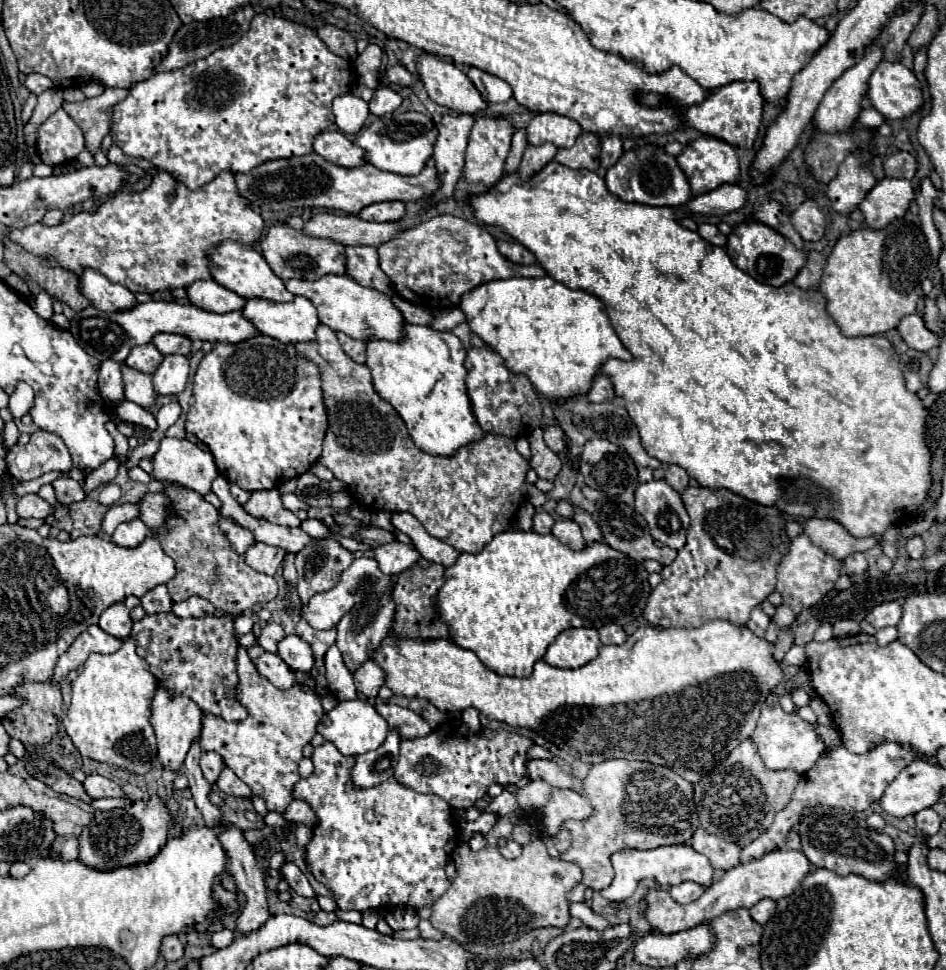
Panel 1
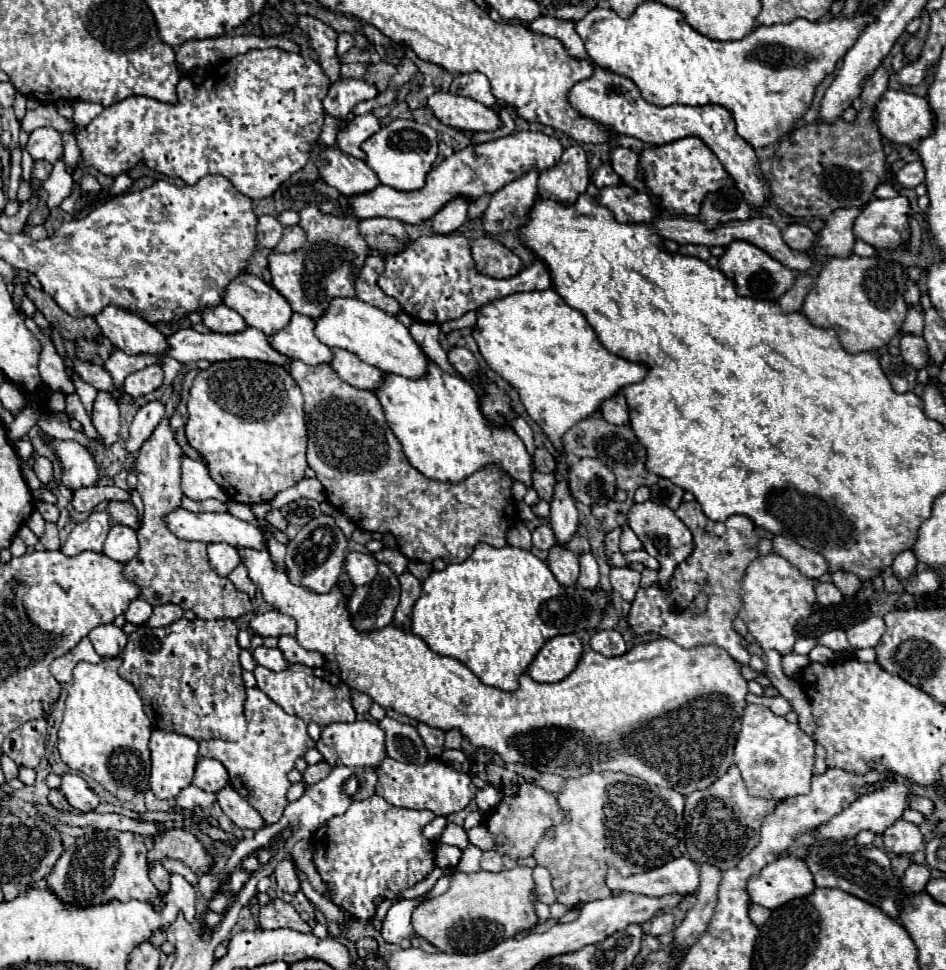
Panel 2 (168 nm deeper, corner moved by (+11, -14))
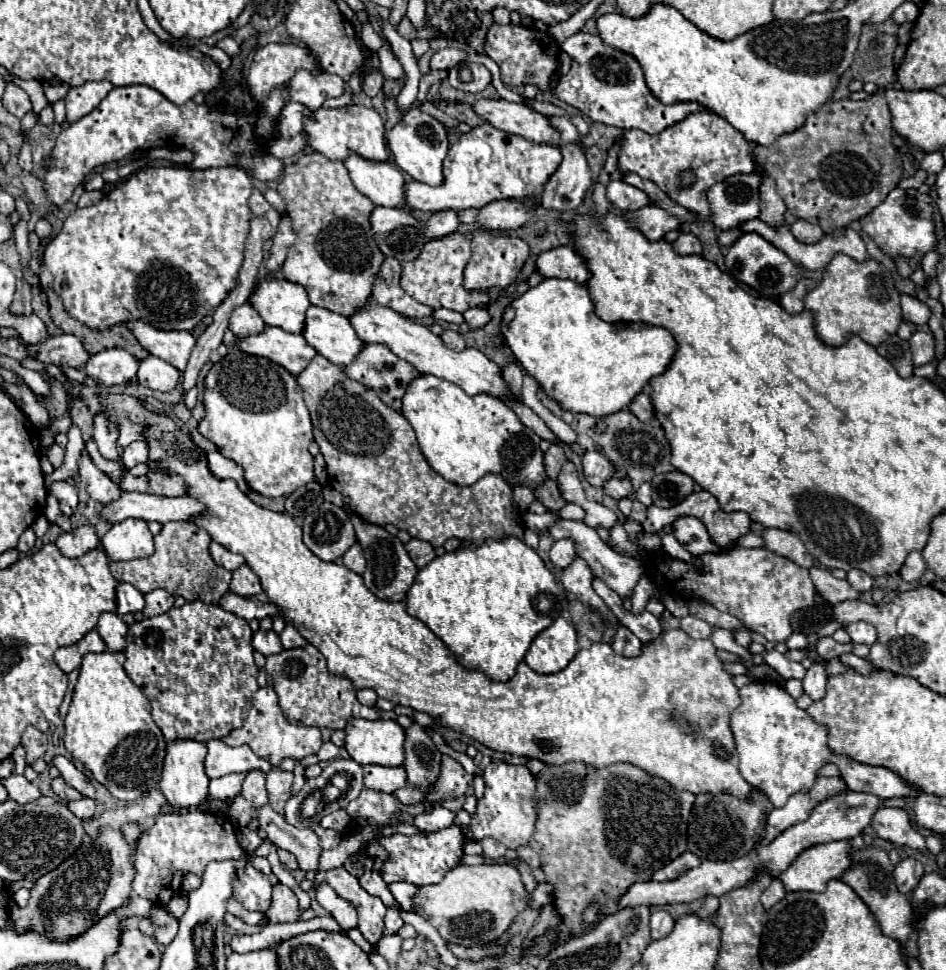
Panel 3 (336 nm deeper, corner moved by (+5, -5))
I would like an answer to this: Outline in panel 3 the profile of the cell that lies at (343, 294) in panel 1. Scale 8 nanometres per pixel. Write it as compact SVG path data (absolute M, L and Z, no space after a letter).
M364 306L354 316L350 316L350 324L358 332L358 336L368 344L386 344L394 354L398 354L402 360L410 362L414 368L418 368L422 374L432 374L444 380L450 380L458 384L468 396L476 394L490 394L494 398L510 398L512 402L522 402L520 396L516 396L508 382L502 378L502 370L486 358L476 348L464 348L464 350L450 350L442 344L440 336L432 334L426 326L386 308L386 306Z

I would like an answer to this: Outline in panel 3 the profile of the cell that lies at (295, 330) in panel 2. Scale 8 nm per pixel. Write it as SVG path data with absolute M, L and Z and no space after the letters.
M310 306L302 336L318 350L318 354L342 368L348 366L366 346L346 316L318 306Z

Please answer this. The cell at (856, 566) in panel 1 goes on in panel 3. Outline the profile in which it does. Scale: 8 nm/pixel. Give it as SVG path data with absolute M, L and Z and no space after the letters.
M850 570L846 580L850 582L850 586L858 592L868 592L872 588L872 576L868 576L866 572L862 570Z

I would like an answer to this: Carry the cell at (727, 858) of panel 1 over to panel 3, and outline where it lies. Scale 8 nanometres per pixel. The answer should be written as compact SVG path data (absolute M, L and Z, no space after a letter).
M706 896L702 908L700 908L696 914L702 916L702 918L708 918L708 916L716 914L716 910L718 910L718 898L716 898L716 896Z

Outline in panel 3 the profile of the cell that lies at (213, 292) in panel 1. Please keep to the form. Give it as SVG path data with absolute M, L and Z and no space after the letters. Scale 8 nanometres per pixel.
M248 302L242 304L238 310L234 310L234 314L230 316L230 330L238 338L260 334L264 328L266 328L264 320L260 318L260 314Z

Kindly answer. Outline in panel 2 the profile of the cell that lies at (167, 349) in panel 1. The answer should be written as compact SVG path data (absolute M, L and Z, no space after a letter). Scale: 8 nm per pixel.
M116 349L112 353L112 359L108 359L108 363L104 365L104 369L112 375L112 379L116 379L116 385L120 387L122 381L126 379L126 375L138 371L138 369L144 369L148 365L154 365L154 363L160 363L162 357L160 355L150 355L150 353L140 353L140 355L128 355L120 349Z

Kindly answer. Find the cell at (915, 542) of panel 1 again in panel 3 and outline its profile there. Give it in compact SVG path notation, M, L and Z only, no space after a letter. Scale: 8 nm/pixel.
M910 552L902 570L900 570L900 578L904 582L916 582L922 578L922 574L926 572L926 562L922 558L920 552Z

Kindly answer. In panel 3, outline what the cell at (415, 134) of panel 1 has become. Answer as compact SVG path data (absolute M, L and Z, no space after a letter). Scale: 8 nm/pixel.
M416 106L406 116L402 116L402 120L386 134L386 140L396 158L396 164L404 172L408 172L414 180L430 186L440 186L444 182L442 160L446 158L448 152L448 138L446 138L446 126L440 124L436 118L432 118L430 114L422 112Z

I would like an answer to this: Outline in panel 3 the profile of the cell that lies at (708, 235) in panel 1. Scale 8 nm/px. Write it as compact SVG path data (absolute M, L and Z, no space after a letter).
M680 232L680 236L672 242L672 248L676 254L688 256L688 254L702 254L700 240L690 232Z

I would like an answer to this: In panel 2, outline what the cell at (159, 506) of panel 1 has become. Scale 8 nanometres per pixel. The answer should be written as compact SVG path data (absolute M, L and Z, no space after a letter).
M124 501L124 503L110 503L110 507L108 507L108 511L110 511L110 515L112 515L112 519L116 521L116 523L120 523L120 525L126 525L126 527L130 527L130 529L138 529L140 527L140 519L138 519L138 511L136 511L136 507L130 503L130 501Z

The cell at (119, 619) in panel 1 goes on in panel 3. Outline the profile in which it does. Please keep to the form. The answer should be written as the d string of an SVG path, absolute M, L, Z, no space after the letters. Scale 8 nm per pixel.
M104 612L98 620L96 632L102 636L106 642L108 650L122 652L126 648L126 634L128 634L128 624L116 614L116 612Z

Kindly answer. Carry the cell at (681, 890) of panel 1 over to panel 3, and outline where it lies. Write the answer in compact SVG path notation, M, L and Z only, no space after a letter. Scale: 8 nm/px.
M654 910L650 916L650 930L652 930L652 940L666 938L674 928L674 918L666 910Z

